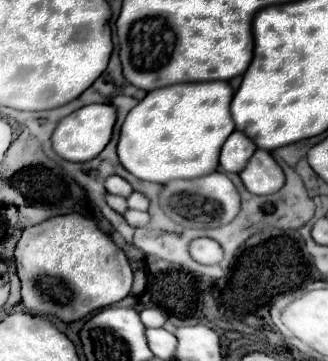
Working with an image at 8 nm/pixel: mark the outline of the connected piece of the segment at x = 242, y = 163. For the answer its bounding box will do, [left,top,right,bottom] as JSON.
[220,131,256,173]

